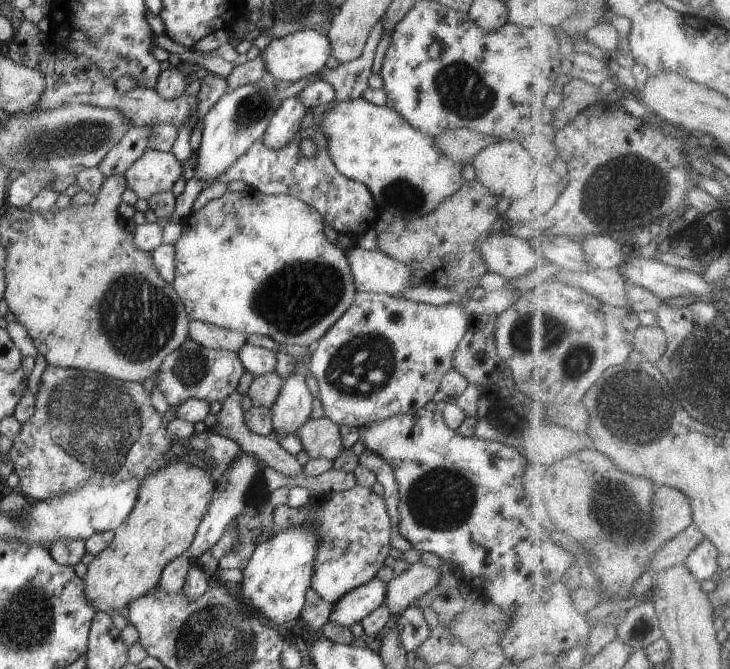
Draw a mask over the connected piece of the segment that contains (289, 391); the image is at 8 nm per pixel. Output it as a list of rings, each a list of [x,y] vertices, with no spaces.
[[[310,355],[303,361],[298,361],[293,373],[283,379],[283,385],[271,406],[271,417],[275,428],[275,438],[280,435],[297,434],[297,430],[310,419],[314,396],[306,385],[306,376],[309,375]]]

